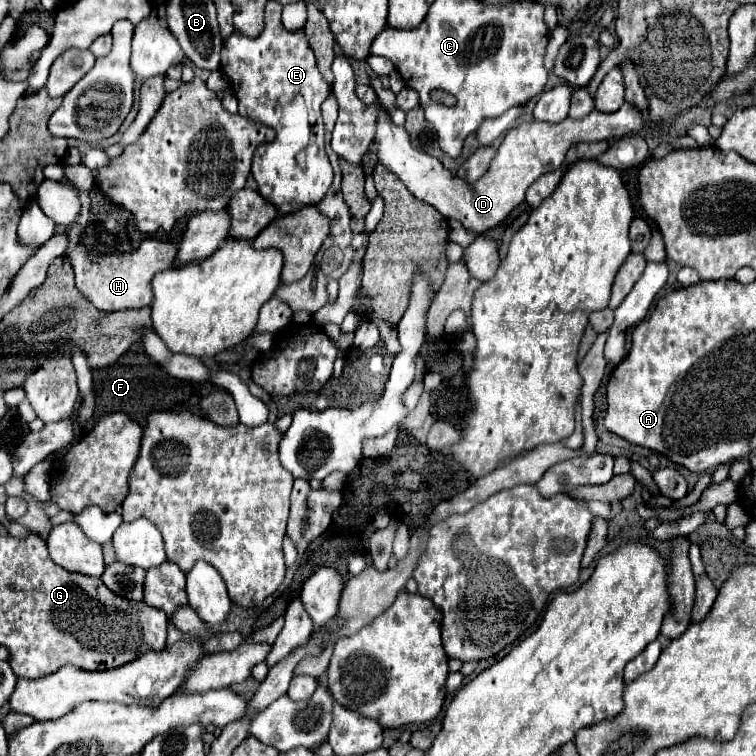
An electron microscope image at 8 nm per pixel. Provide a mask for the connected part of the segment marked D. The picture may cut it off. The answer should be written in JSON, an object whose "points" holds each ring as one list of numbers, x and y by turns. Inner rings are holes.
{"points":[[623,105,615,113,601,113,601,111,591,111,585,119,565,119,561,123,517,123,517,127,509,129,497,155,493,157,489,171,473,185,465,183,463,179,451,175,449,169,445,169,435,157,427,155,425,151,419,151,411,145,409,135,403,127,397,127,391,123,391,119,381,113,375,139,373,143,377,145,377,155,379,163,389,167,405,185,409,191,413,191,415,197,423,199,425,203,433,205,443,217,447,219,459,219,461,225,475,233,481,235,487,229,493,229,499,225,519,203,525,201,525,191,527,187,539,179,541,175,555,171,563,165,565,153,569,151,571,145,579,141,603,141,603,139,615,139,623,137,629,133,641,133,645,125,655,127,649,121,649,113,635,111,631,105]]}

